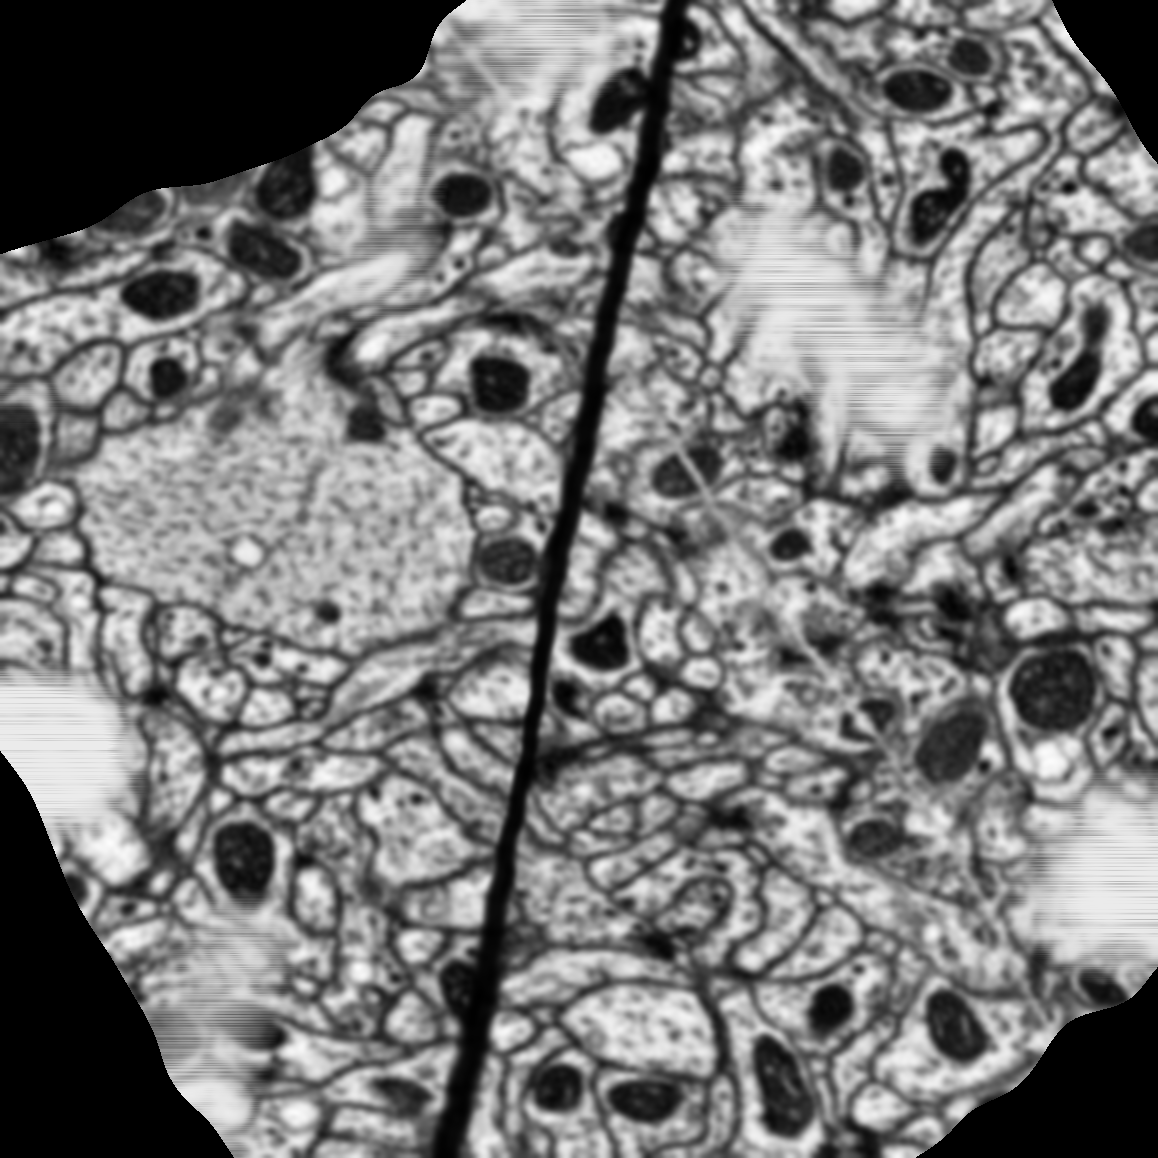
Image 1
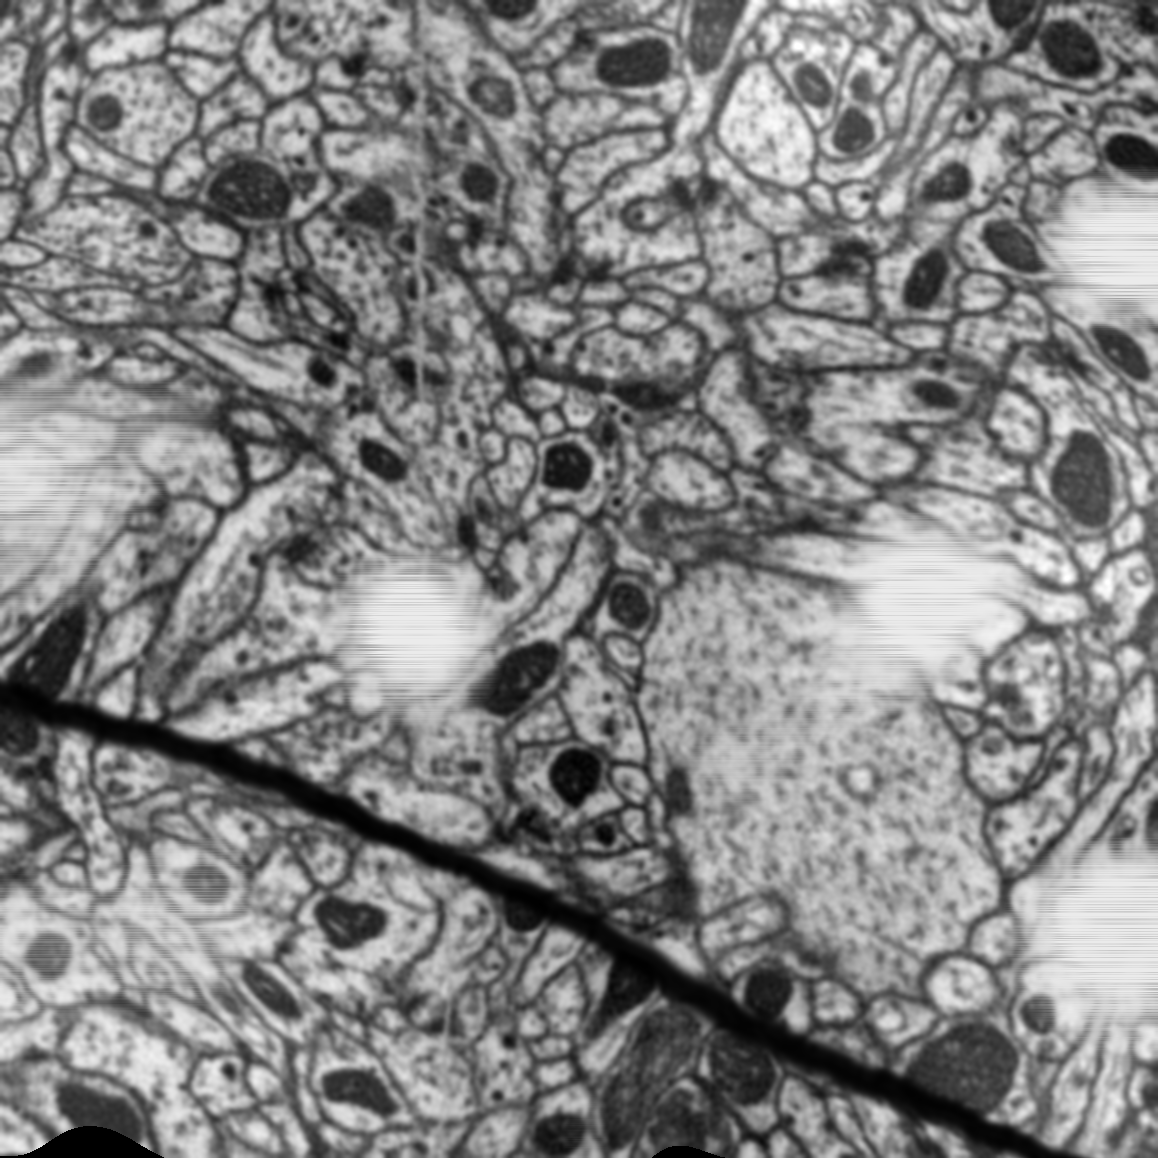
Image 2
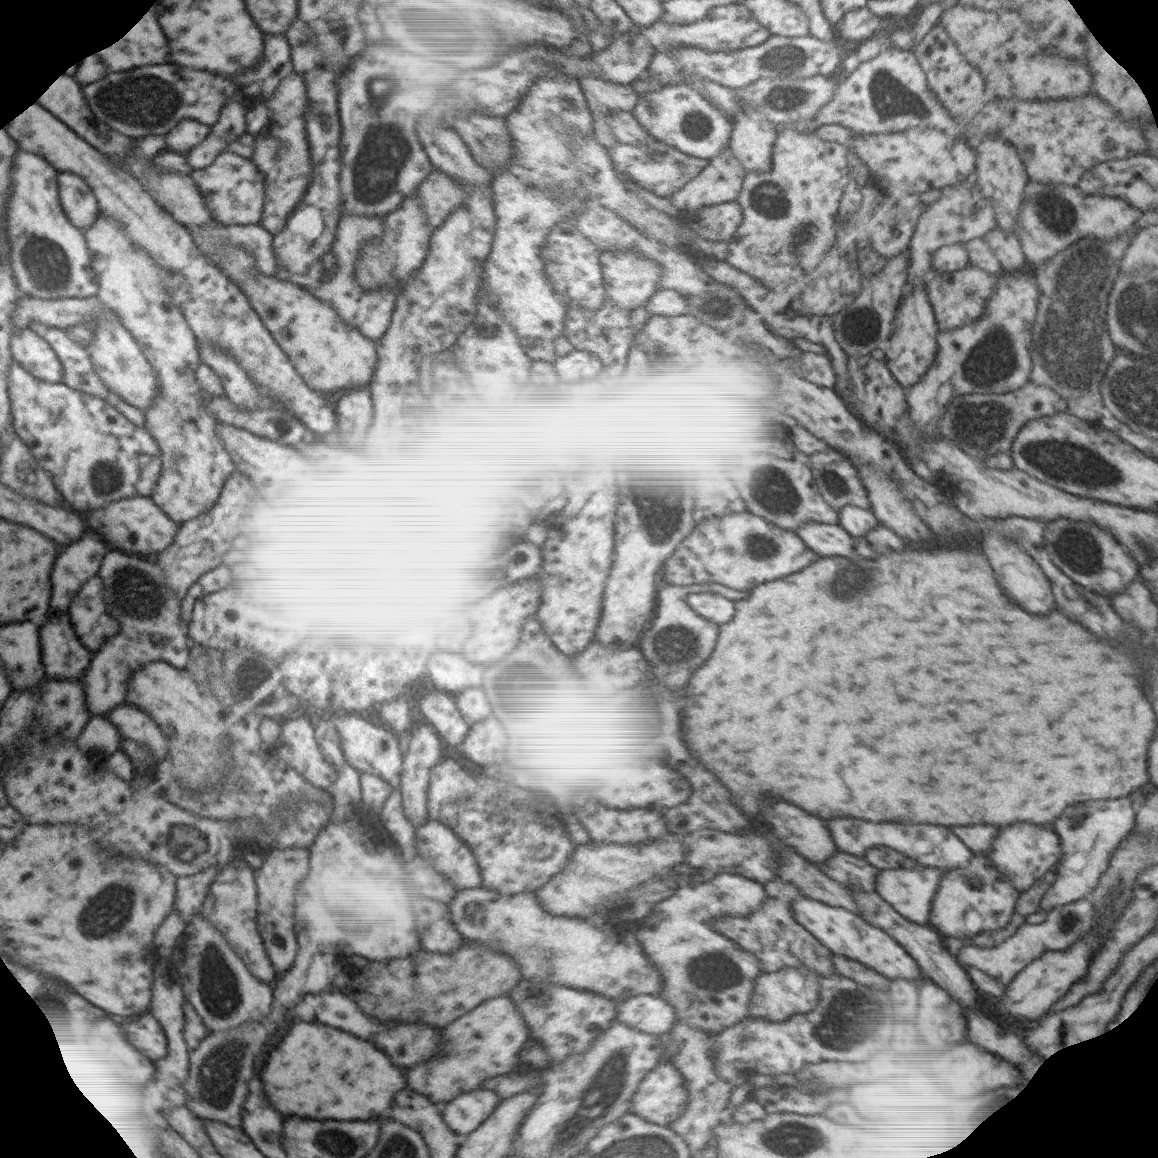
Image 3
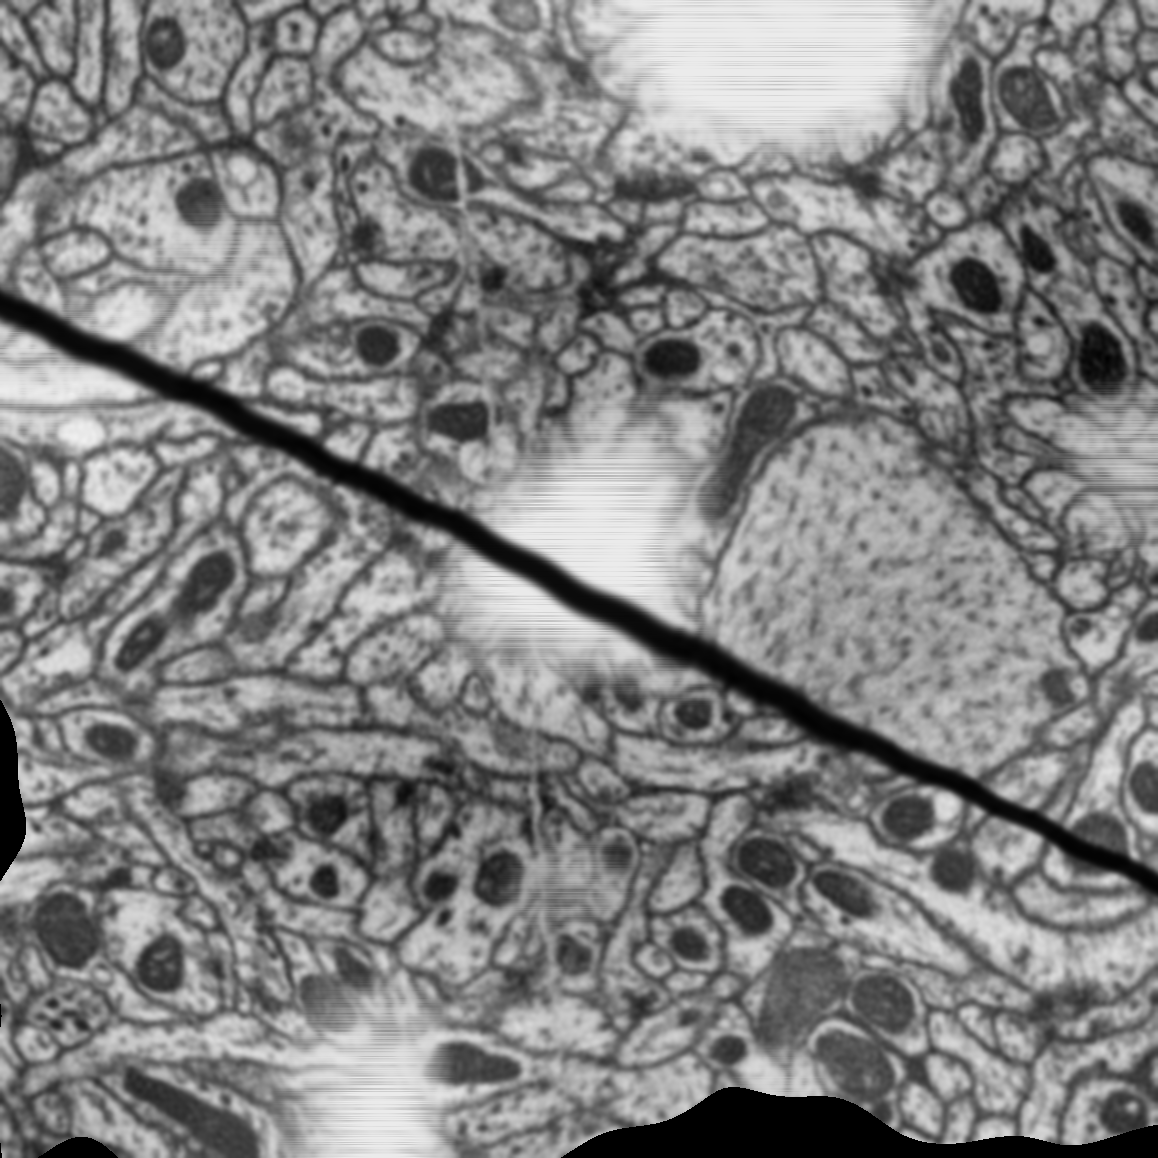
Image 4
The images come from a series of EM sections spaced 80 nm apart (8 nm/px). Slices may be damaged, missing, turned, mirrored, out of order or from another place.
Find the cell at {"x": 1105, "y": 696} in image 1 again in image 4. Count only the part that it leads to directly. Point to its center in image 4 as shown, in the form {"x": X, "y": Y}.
{"x": 329, "y": 116}

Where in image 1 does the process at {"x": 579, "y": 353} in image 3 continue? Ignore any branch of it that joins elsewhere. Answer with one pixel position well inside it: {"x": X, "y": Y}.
{"x": 684, "y": 362}

